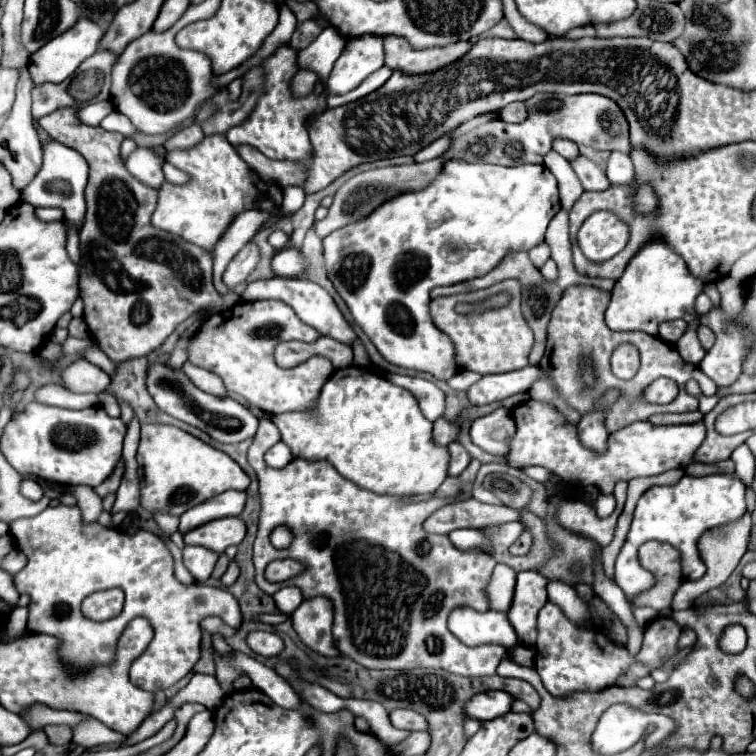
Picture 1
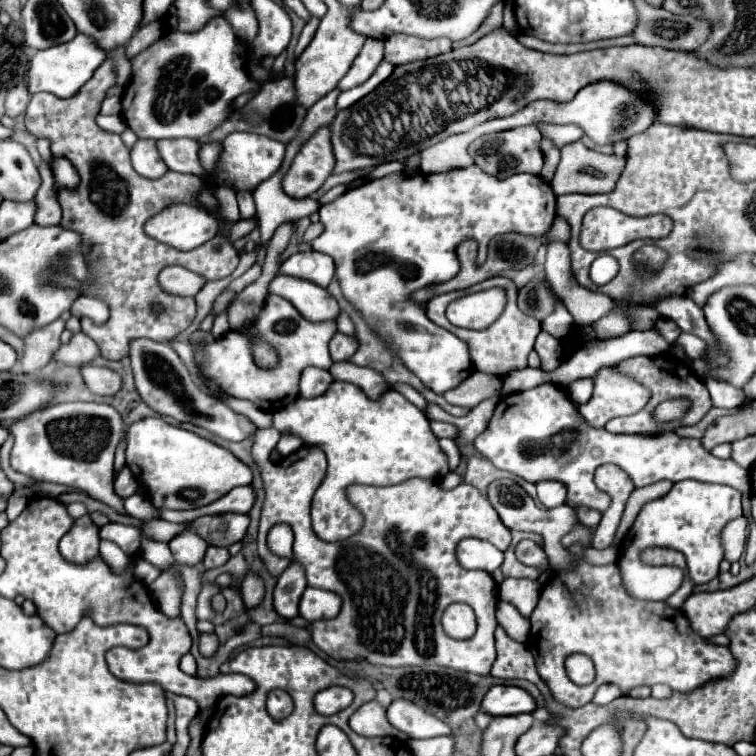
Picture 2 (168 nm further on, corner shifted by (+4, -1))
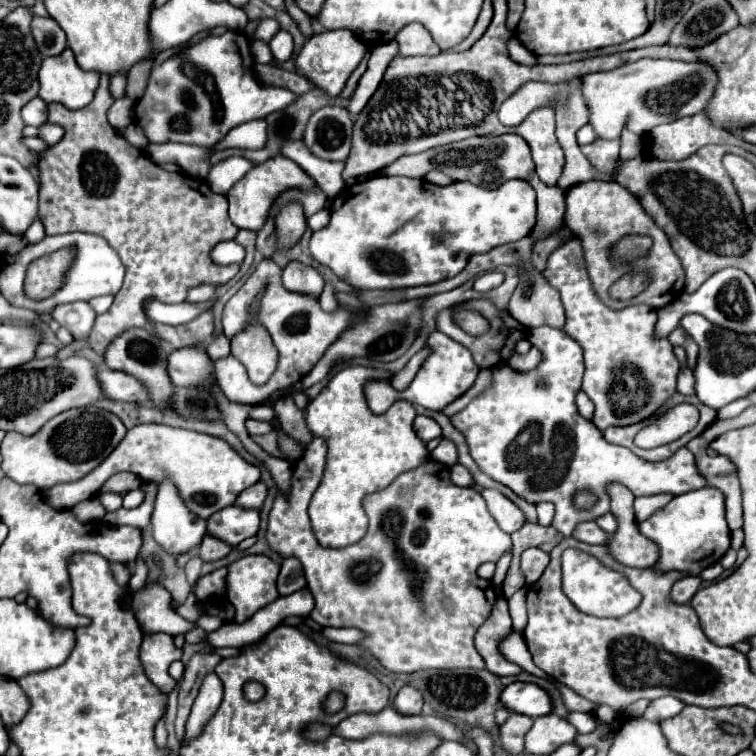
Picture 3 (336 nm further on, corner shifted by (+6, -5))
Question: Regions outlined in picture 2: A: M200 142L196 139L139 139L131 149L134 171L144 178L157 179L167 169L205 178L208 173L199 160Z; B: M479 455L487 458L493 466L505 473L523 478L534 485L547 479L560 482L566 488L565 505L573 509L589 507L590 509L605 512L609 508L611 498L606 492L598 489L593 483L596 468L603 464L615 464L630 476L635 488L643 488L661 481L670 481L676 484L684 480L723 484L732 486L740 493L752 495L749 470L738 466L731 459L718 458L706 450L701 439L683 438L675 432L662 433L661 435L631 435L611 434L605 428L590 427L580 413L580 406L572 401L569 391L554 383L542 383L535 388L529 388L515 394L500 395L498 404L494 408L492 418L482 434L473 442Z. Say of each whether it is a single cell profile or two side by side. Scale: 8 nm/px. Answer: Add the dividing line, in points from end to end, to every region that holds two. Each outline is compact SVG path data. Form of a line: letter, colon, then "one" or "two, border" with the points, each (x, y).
A: two, border (157, 141), (156, 147), (167, 168)
B: one

